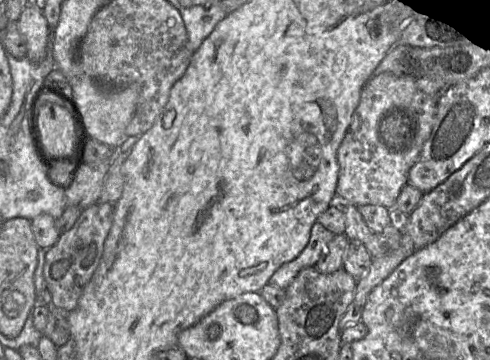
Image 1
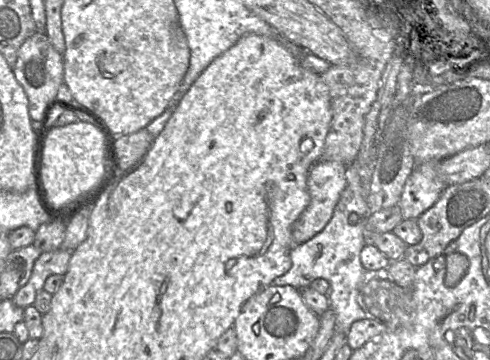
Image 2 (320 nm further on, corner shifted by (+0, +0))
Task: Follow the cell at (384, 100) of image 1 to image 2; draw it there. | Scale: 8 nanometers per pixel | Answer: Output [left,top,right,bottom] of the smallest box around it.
[292,160,347,245]

